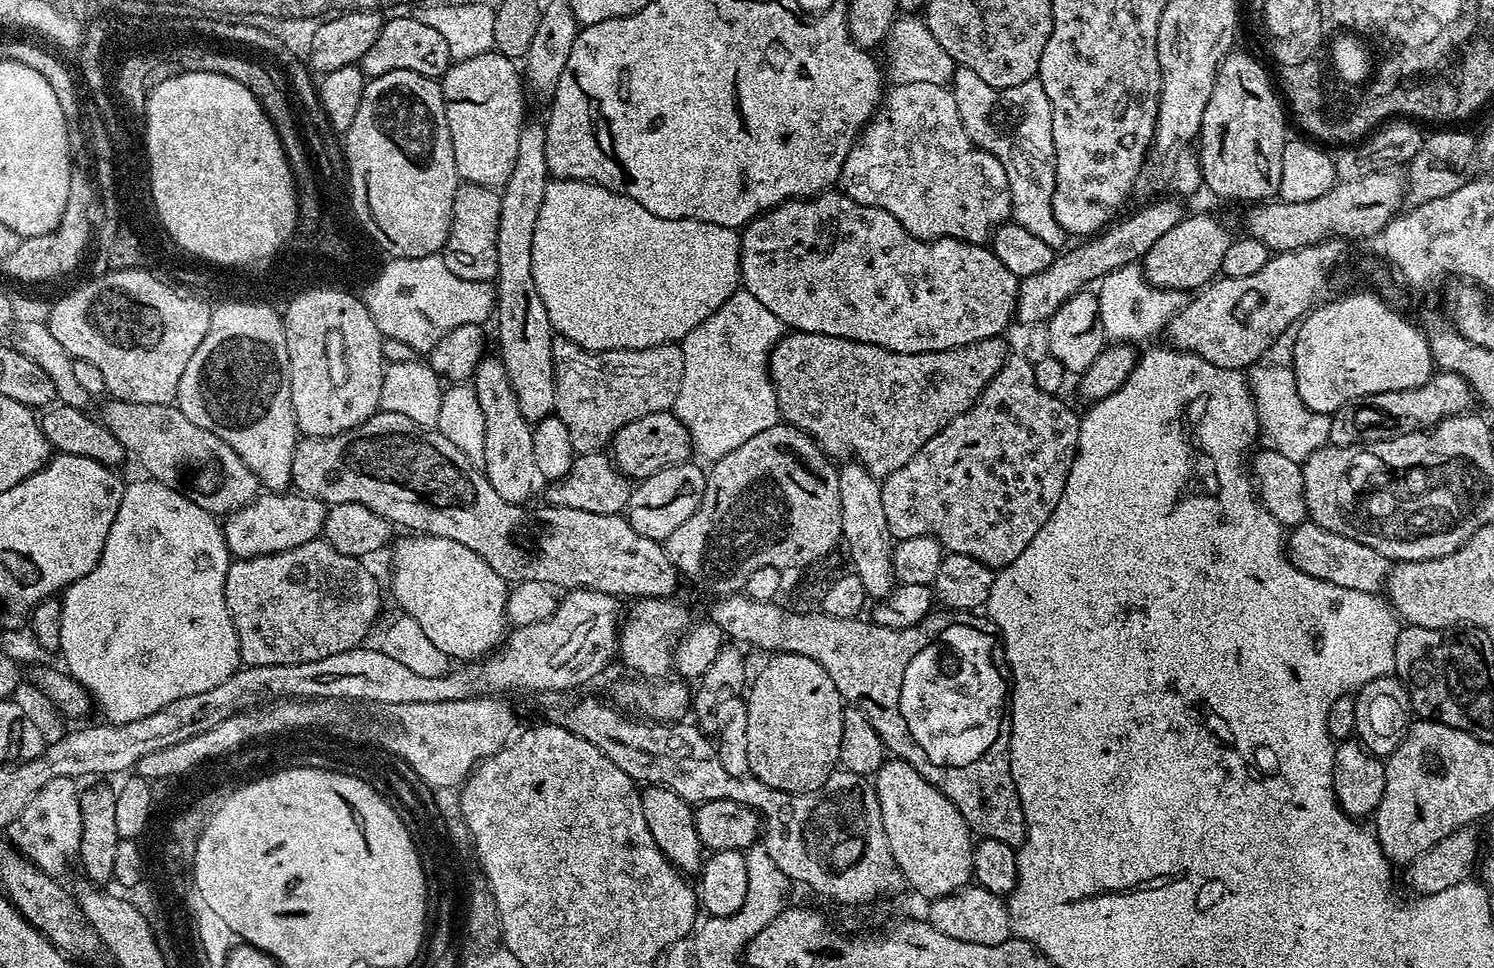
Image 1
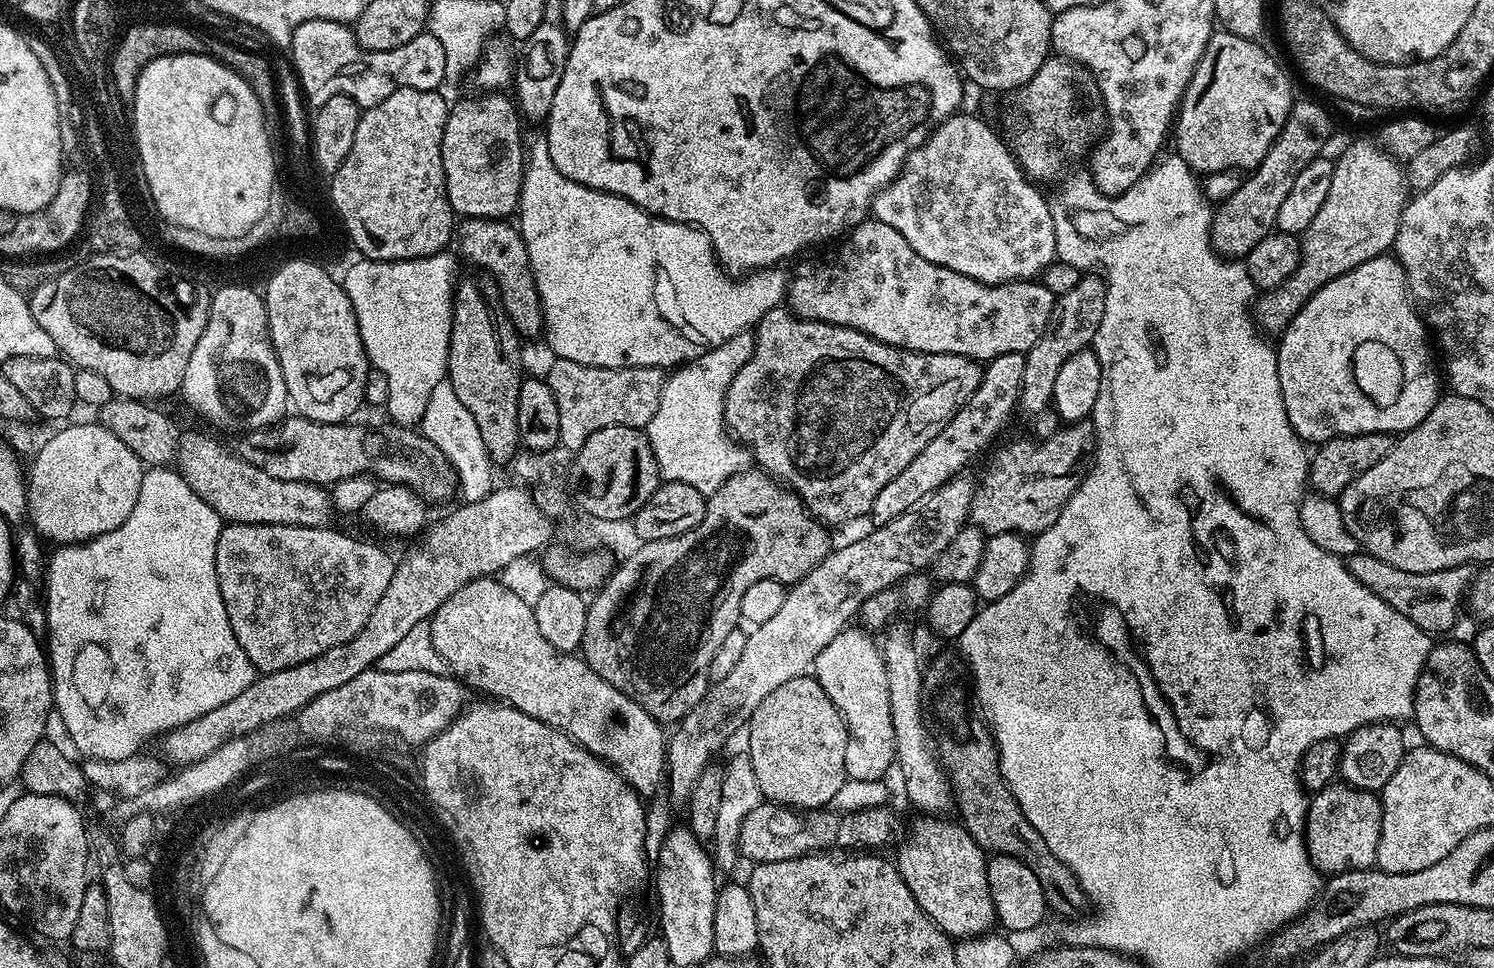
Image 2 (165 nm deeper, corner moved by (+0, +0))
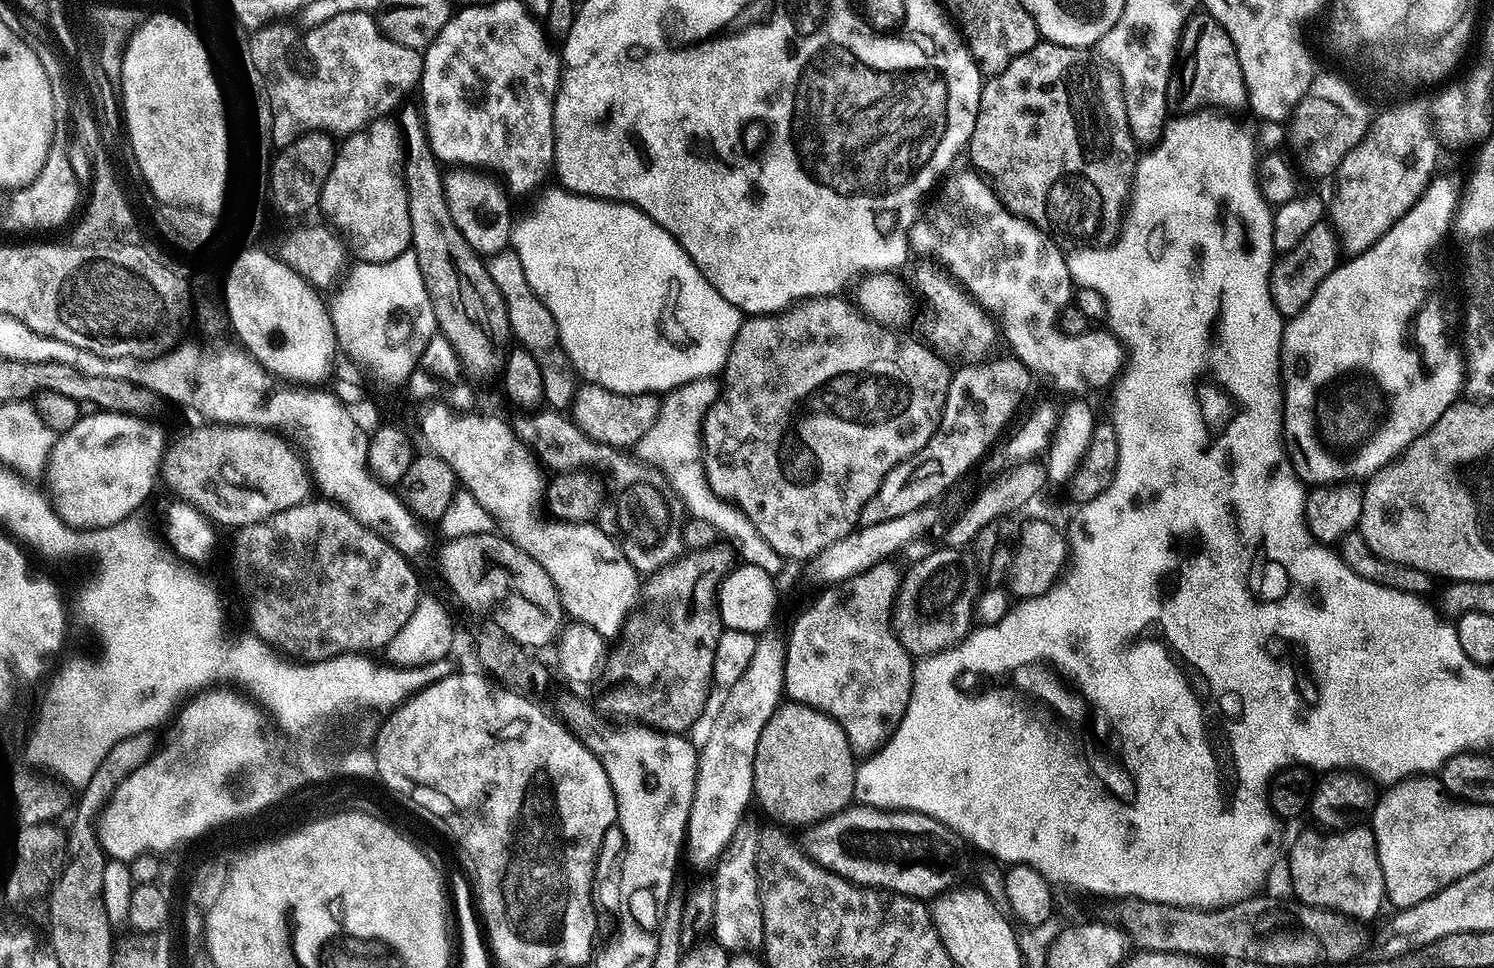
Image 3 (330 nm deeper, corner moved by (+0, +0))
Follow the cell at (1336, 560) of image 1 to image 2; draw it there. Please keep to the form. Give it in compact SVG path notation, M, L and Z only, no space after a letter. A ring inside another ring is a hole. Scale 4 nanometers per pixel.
M1363 550L1347 557L1346 566L1350 574L1354 574L1354 578L1362 582L1362 586L1378 594L1378 598L1382 598L1386 606L1394 606L1398 614L1406 614L1406 618L1410 618L1414 626L1429 634L1448 632L1455 626L1456 619L1460 616L1460 604L1462 608L1474 579L1474 568L1471 564L1433 572L1411 572L1398 570L1398 566L1390 566L1390 562L1382 562L1382 558L1374 558Z

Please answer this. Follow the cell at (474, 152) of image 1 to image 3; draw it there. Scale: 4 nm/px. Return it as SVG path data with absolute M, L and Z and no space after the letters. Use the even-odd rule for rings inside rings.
M456 166L445 171L443 178L446 206L450 206L454 224L458 230L462 230L462 236L470 242L473 250L489 258L511 245L514 215L512 216L512 204L508 201L509 193L505 185L501 181L500 185L494 177L487 176L484 172L487 171L472 166Z

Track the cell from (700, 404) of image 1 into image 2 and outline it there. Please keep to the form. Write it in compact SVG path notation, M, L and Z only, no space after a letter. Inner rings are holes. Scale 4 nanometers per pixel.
M751 331L734 334L734 338L722 342L722 346L679 365L665 379L658 410L654 410L654 418L650 418L646 429L665 481L686 482L686 486L694 486L694 490L707 498L731 476L749 467L748 450L737 443L724 427L724 403L730 382L734 382L734 374L746 366L755 341Z

